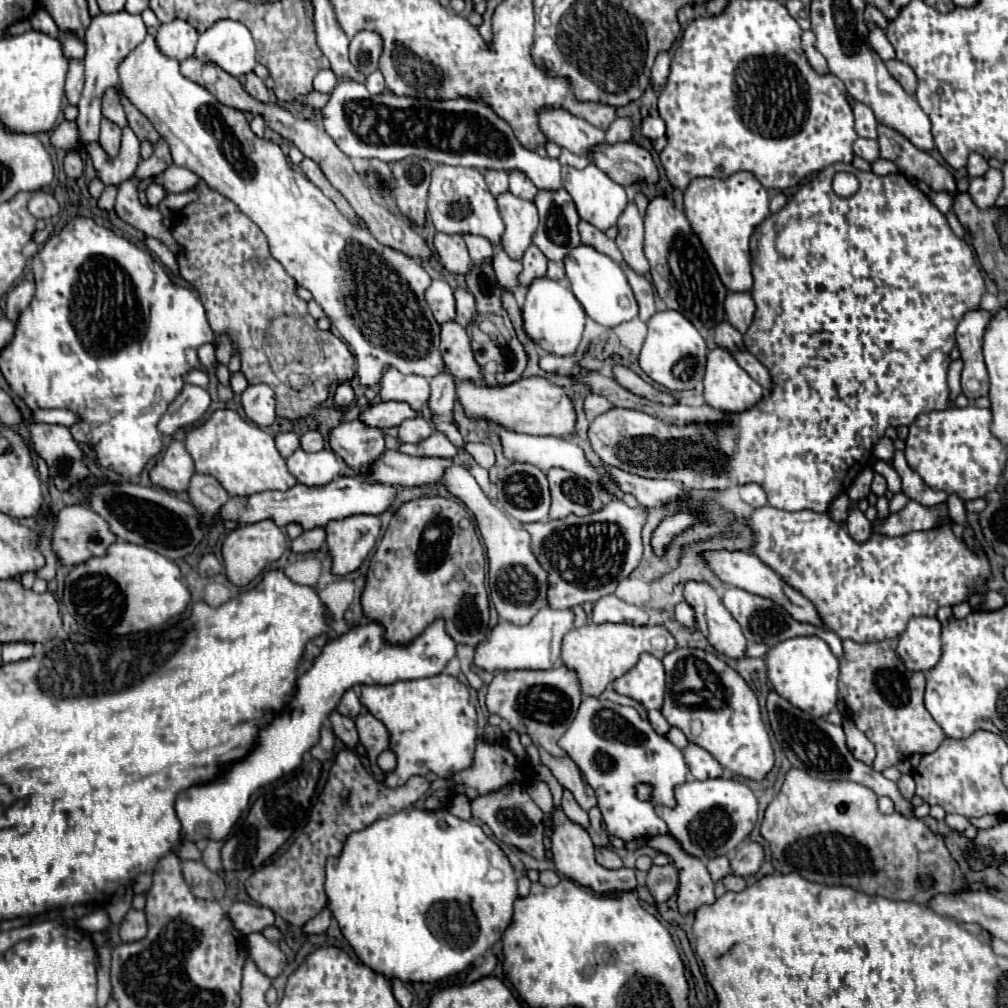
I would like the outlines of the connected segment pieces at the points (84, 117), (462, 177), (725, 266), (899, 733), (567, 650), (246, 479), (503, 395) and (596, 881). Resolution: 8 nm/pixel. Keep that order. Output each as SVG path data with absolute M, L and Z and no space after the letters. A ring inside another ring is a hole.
M115 12L115 14L99 14L91 20L89 28L85 30L85 88L79 100L79 116L77 124L81 130L83 142L97 142L99 138L99 122L103 118L101 114L101 98L107 88L119 84L117 66L119 62L147 36L147 28L141 20L141 16L133 16L129 12Z
M437 164L433 168L433 180L429 186L427 206L429 206L431 220L439 232L447 232L447 234L471 232L471 234L485 236L491 244L499 246L505 226L499 216L495 196L489 192L483 174L477 168Z
M735 172L725 180L695 178L685 190L685 216L703 242L721 282L731 292L751 290L749 238L753 230L769 216L769 194L751 172Z
M895 638L869 644L843 640L843 656L839 658L839 694L845 700L855 726L865 732L865 736L875 744L877 756L873 768L877 772L895 766L899 760L905 760L915 752L935 752L945 738L941 726L923 706L923 672L913 674L911 670L907 670L895 652L895 644Z
M585 624L563 636L561 660L567 668L575 670L583 696L599 696L607 684L623 676L637 664L639 654L655 654L663 658L675 650L675 638L665 626L629 626L629 624Z
M215 410L201 426L187 432L185 446L195 462L195 470L199 474L213 476L229 492L229 496L251 496L265 490L289 490L297 484L275 448L273 436L261 430L257 424L243 420L233 410Z
M541 376L521 378L519 382L503 388L475 386L469 380L457 384L457 396L467 416L493 420L509 430L535 434L535 436L575 436L577 414L573 400L567 396L563 386L557 386Z
M553 810L551 814L555 828L553 828L553 838L551 838L551 852L553 852L553 860L557 864L557 872L563 874L565 878L571 878L573 882L579 882L585 888L591 888L593 892L599 894L607 894L607 892L631 892L637 886L637 878L635 878L635 870L631 868L619 868L619 870L607 870L603 866L599 866L595 862L595 846L589 838L589 834L579 826L573 824L563 810Z

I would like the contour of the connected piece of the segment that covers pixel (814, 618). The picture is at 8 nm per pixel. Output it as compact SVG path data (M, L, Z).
M705 550L701 554L701 560L707 564L707 568L721 578L723 582L737 586L741 590L747 590L751 594L759 594L763 598L771 598L773 602L779 602L779 606L783 606L795 620L799 622L809 622L809 624L821 624L819 614L815 610L815 606L803 598L803 594L799 594L795 588L791 588L789 584L785 584L769 566L765 566L755 554L747 552L747 550Z

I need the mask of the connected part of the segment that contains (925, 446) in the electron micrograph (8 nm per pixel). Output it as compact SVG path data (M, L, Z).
M973 404L921 414L909 426L905 456L909 466L933 490L957 494L961 500L975 500L995 490L1003 480L1007 464L1005 446L991 434L991 410Z

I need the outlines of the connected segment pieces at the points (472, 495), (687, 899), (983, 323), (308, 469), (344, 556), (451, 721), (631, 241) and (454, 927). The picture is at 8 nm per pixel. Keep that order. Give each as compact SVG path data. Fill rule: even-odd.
M453 462L439 480L455 498L459 498L473 514L479 524L487 556L489 556L489 592L499 618L513 624L527 624L541 608L547 608L547 572L539 566L531 554L531 538L525 530L517 528L515 522L499 508L489 502L475 478L467 468Z
M663 834L663 836L655 836L649 838L649 846L669 854L679 870L679 910L683 914L699 908L701 904L713 904L715 902L715 894L713 894L713 880L709 876L709 870L705 866L705 860L695 858L691 854L687 854L679 842L675 842L675 838L671 838L671 834Z
M969 310L965 312L965 316L961 318L959 326L957 326L957 346L961 350L961 358L963 358L963 382L969 380L977 380L979 382L979 390L977 392L969 392L965 390L967 398L977 398L977 396L987 396L989 392L989 378L985 376L985 362L983 362L983 352L981 352L981 344L983 344L983 334L987 330L989 320L993 318L993 312L987 310Z
M297 450L293 456L287 458L287 468L301 484L305 484L305 486L323 486L339 474L339 460L331 450L321 450L321 452L315 452L315 454L305 452L305 450Z
M355 514L343 520L331 520L327 526L327 544L333 558L333 574L345 576L355 572L375 546L381 520L371 514Z
M437 674L419 680L399 680L387 686L363 686L361 704L379 718L391 734L391 750L397 754L397 768L387 774L387 786L401 786L409 776L425 776L427 772L449 778L471 766L477 742L477 712L469 702L467 686L455 676Z
M629 202L619 216L617 222L619 234L615 238L623 260L637 272L637 274L647 274L650 270L649 262L643 254L643 218L637 210L635 202Z
M405 808L393 816L379 818L371 826L351 834L343 846L343 854L339 858L329 858L327 860L327 882L325 882L325 892L329 898L329 908L333 910L333 916L339 922L339 928L343 936L349 940L353 946L355 954L361 958L363 964L367 964L371 970L387 976L387 978L399 978L401 982L437 982L447 976L463 972L467 966L473 964L475 958L483 956L505 932L507 924L511 922L513 916L513 902L519 896L517 894L517 878L519 874L515 868L509 864L505 852L481 830L479 824L461 820L453 816L446 808L439 810L417 810L417 808ZM489 872L499 872L499 878L487 878Z

